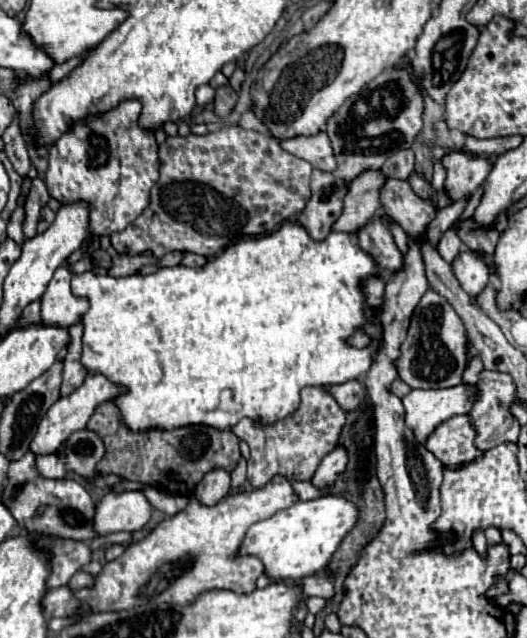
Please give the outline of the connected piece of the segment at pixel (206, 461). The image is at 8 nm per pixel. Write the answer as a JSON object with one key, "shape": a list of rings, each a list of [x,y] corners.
{"shape":[[[115,403],[99,405],[87,423],[89,429],[95,429],[105,443],[105,457],[99,461],[99,475],[121,475],[127,481],[141,481],[163,487],[167,491],[189,495],[201,477],[215,469],[223,467],[231,471],[239,461],[239,439],[231,431],[219,431],[207,425],[189,425],[173,431],[149,429],[149,431],[131,431],[121,421],[121,411]]]}

